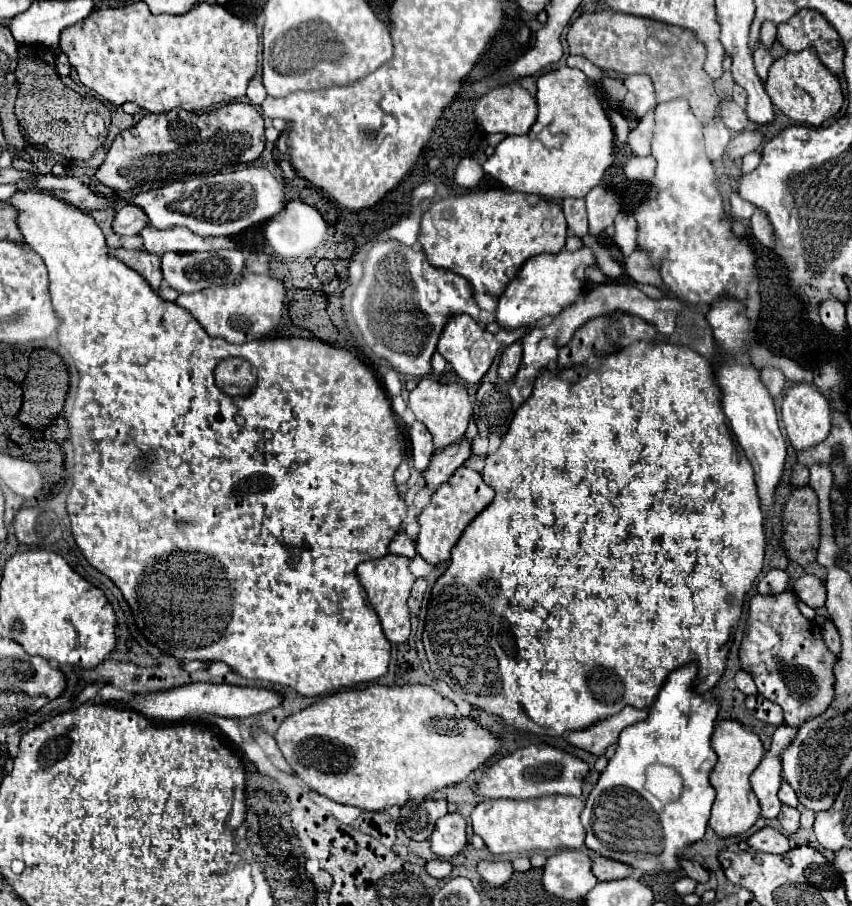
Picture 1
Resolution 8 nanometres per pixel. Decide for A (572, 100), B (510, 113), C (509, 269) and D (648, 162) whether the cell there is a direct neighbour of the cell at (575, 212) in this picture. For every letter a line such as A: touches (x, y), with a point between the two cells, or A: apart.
A: touches (573, 197)
B: apart
C: touches (564, 217)
D: apart

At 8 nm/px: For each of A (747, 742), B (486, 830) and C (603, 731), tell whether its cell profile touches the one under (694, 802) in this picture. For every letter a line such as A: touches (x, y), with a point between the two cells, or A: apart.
A: touches (709, 773)
B: touches (582, 823)
C: touches (632, 724)

